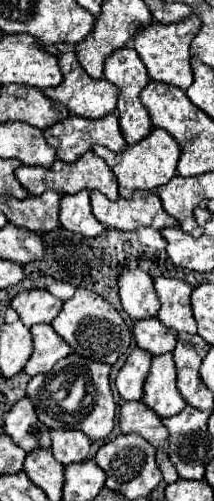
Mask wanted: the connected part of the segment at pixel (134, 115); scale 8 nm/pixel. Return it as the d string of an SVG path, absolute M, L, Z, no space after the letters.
M123 47L115 53L111 53L111 57L107 57L107 61L105 61L105 79L119 87L117 111L119 111L119 125L121 125L121 133L123 133L125 141L129 145L135 145L135 143L143 141L149 135L149 131L153 129L153 123L151 123L149 113L143 107L141 97L139 97L143 87L149 81L149 75L147 75L147 69L145 69L143 61L137 57L137 51L133 47Z

